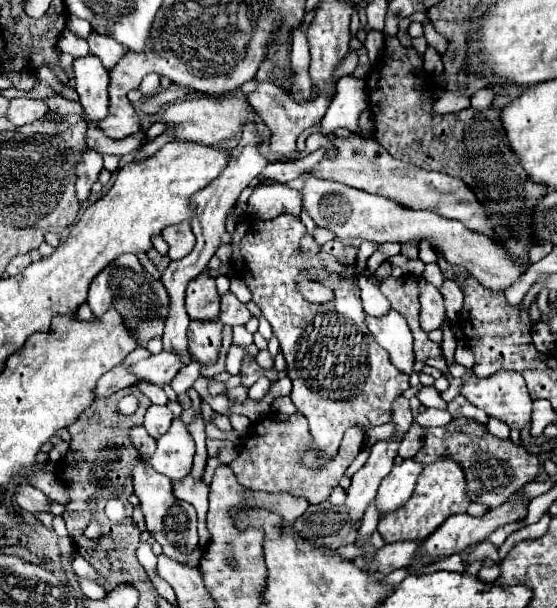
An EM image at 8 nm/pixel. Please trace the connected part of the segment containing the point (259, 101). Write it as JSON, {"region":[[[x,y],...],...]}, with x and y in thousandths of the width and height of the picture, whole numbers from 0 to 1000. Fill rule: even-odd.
{"region":[[[465,135],[465,141],[443,158],[447,171],[454,174],[454,181],[469,191],[469,197],[487,211],[490,217],[490,230],[487,230],[487,247],[494,250],[504,250],[504,253],[515,253],[522,257],[526,247],[530,247],[530,227],[569,204],[573,194],[580,194],[580,188],[587,184],[591,171],[594,171],[594,161],[587,155],[573,155],[562,168],[530,168],[526,161],[519,161],[512,151],[504,151],[494,138],[483,138],[483,135]]]}

